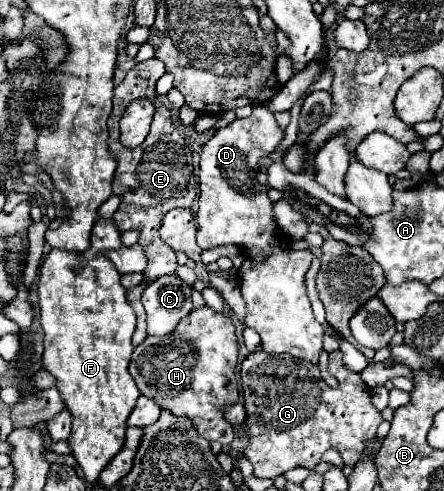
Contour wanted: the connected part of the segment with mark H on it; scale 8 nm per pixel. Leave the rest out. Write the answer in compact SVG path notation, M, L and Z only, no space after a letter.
M208 305L192 309L172 333L166 337L148 335L132 353L130 375L136 381L136 387L142 395L154 399L162 409L172 411L174 415L186 415L192 419L198 435L220 441L222 445L230 445L236 437L234 425L226 421L224 411L238 401L238 381L236 381L236 365L238 365L238 337L236 327L226 313L216 313Z

